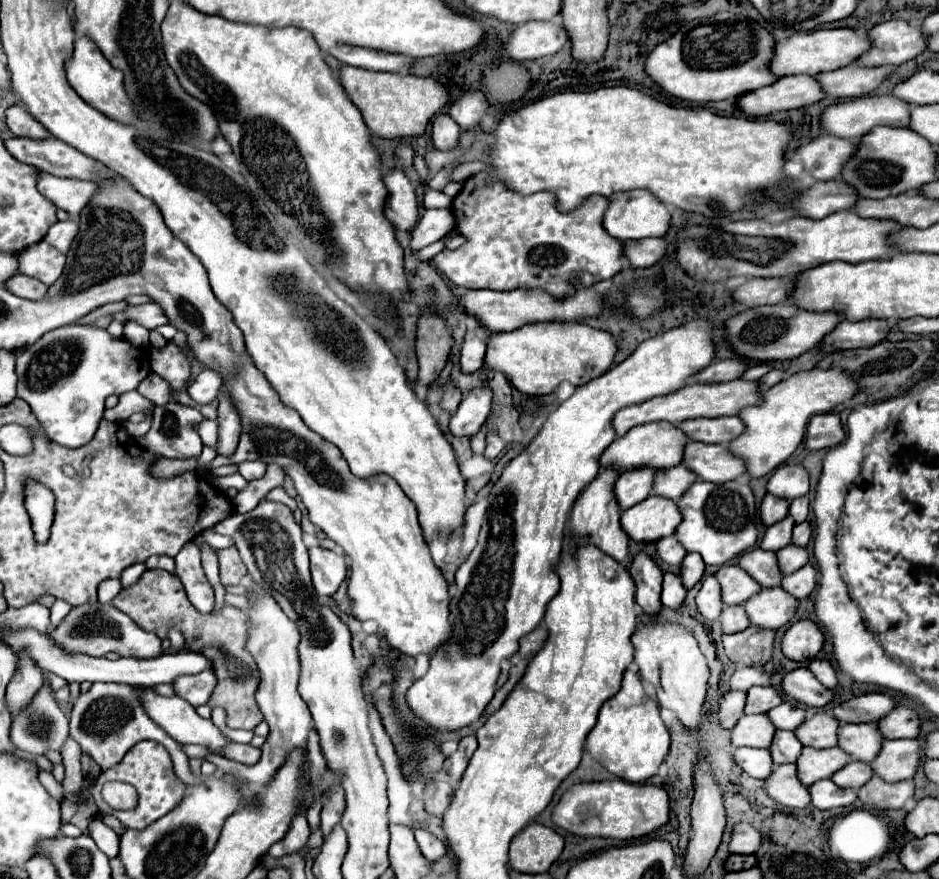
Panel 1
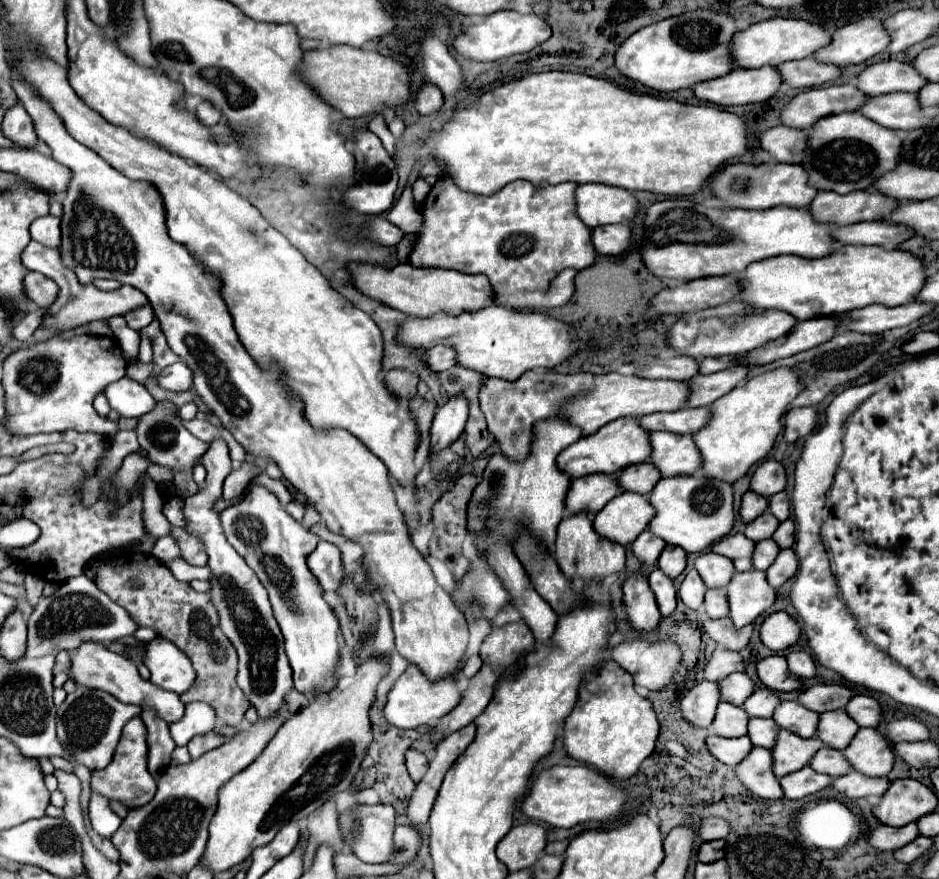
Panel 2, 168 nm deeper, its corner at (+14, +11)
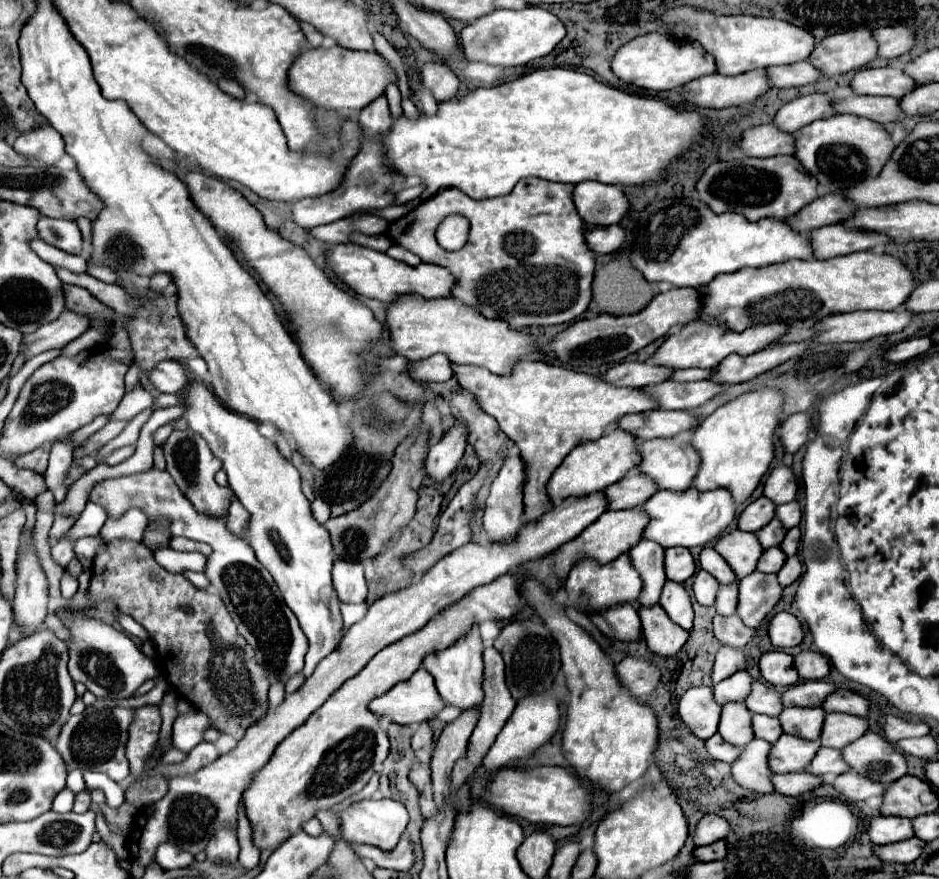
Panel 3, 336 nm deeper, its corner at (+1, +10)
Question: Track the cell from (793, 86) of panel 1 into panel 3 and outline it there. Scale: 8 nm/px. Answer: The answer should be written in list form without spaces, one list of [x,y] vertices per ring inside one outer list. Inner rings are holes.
[[[751,70],[737,76],[709,74],[687,82],[679,94],[699,108],[729,108],[755,102],[769,90],[765,70]]]

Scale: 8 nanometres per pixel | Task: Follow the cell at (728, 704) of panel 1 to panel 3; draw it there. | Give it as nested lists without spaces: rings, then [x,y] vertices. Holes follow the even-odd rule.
[[[699,686],[699,688],[687,690],[679,700],[677,712],[697,738],[707,740],[717,732],[721,706],[713,700],[711,688]]]

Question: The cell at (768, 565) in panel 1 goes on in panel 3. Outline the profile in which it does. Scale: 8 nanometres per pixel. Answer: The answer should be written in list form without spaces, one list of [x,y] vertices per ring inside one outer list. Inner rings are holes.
[[[731,530],[729,534],[721,536],[713,548],[725,558],[725,562],[733,568],[737,580],[745,578],[755,570],[757,560],[763,554],[763,548],[753,532]]]

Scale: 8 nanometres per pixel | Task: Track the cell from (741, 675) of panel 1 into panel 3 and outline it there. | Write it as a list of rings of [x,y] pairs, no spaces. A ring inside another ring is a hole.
[[[721,646],[717,656],[715,656],[715,664],[713,664],[713,674],[711,680],[713,684],[725,680],[727,676],[733,676],[735,672],[743,670],[745,666],[745,654],[737,648],[729,648],[729,646]]]

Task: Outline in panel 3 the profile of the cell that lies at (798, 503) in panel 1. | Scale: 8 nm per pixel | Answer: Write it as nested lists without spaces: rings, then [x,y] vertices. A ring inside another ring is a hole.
[[[793,500],[789,504],[781,504],[775,508],[775,518],[789,530],[793,526],[799,526],[799,520],[801,520],[801,508],[799,504]]]

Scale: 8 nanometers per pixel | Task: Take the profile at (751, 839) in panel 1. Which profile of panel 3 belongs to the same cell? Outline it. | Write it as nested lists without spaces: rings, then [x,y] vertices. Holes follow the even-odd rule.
[[[705,814],[699,824],[697,824],[697,830],[695,830],[695,846],[707,846],[707,844],[713,844],[721,838],[725,838],[729,834],[729,824],[717,816],[717,814]]]

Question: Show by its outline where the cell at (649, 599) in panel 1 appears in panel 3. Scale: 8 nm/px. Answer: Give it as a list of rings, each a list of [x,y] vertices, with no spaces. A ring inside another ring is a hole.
[[[655,606],[653,610],[649,608],[649,612],[645,612],[645,608],[639,608],[639,616],[643,622],[643,636],[645,636],[647,648],[653,654],[669,658],[677,654],[689,638],[689,632],[685,632],[683,628],[677,628],[677,624],[673,624],[669,616],[661,612],[661,606]]]

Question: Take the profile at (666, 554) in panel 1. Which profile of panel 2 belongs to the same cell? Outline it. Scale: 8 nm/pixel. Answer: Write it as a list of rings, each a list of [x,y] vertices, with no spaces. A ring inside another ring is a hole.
[[[646,529],[646,531],[642,531],[642,533],[634,539],[632,551],[634,551],[634,555],[636,555],[642,563],[652,565],[652,563],[658,561],[658,555],[662,553],[664,545],[666,545],[664,539],[656,537],[650,529]]]

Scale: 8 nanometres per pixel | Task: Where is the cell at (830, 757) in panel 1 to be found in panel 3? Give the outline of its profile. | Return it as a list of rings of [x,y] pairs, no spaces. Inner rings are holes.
[[[783,734],[769,750],[769,768],[775,774],[801,772],[809,766],[809,760],[813,760],[819,746],[821,744],[817,740],[807,742],[797,736]]]

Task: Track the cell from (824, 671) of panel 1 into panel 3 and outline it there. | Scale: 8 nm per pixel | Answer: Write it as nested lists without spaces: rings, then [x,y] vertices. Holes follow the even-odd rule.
[[[801,652],[795,656],[795,668],[803,680],[823,680],[829,676],[829,658],[819,652]]]

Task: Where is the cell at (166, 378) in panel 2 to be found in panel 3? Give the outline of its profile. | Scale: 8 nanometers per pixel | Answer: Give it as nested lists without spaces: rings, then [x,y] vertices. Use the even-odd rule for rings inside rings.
[[[163,360],[149,372],[149,382],[159,390],[167,394],[179,394],[189,384],[189,376],[183,364],[175,360]]]

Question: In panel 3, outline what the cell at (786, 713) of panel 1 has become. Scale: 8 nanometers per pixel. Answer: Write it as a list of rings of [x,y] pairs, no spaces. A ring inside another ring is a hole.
[[[753,682],[753,688],[751,688],[749,696],[745,698],[745,706],[749,708],[749,712],[767,714],[767,716],[779,716],[783,710],[779,692],[775,692],[773,688],[769,688],[761,682]]]

